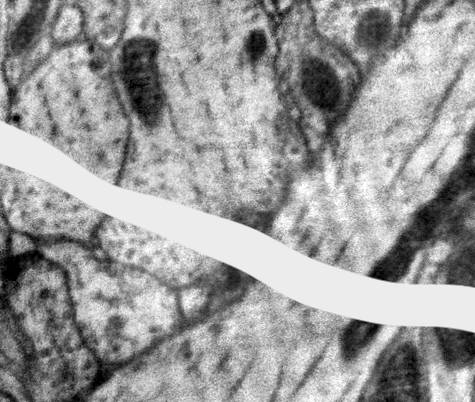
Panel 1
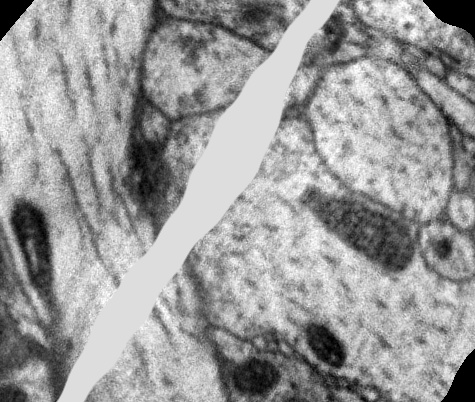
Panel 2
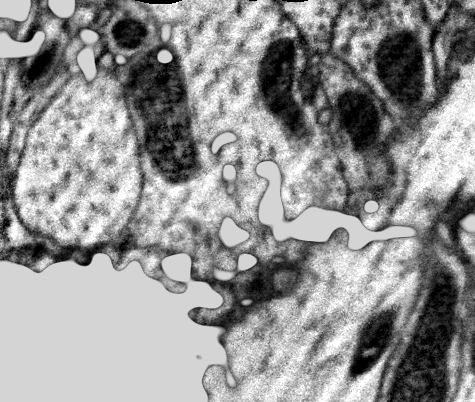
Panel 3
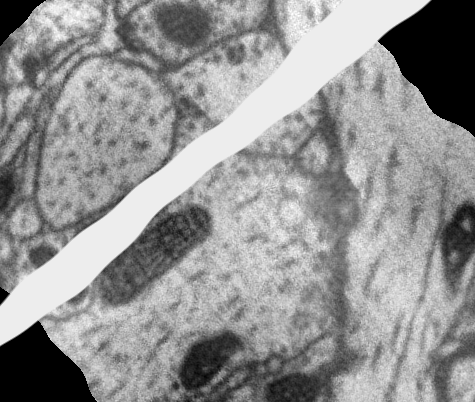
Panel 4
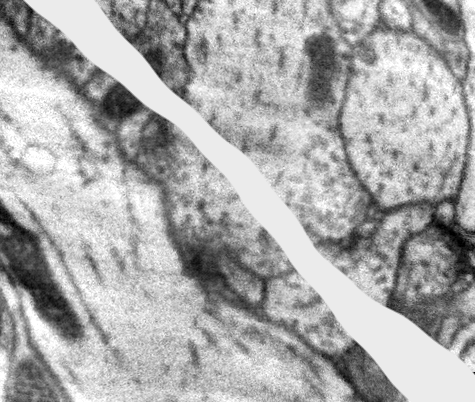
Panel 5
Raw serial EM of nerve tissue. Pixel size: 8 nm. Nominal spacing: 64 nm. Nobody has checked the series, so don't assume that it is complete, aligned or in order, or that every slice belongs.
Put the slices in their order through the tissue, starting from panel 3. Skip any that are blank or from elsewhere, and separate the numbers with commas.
3, 4, 2, 1, 5

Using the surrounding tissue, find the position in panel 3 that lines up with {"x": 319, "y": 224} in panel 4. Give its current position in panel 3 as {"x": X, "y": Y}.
{"x": 268, "y": 248}

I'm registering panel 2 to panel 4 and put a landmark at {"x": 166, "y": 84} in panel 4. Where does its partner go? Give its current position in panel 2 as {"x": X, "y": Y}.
{"x": 308, "y": 83}

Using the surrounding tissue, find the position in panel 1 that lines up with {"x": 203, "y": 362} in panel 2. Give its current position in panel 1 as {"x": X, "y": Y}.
{"x": 349, "y": 150}

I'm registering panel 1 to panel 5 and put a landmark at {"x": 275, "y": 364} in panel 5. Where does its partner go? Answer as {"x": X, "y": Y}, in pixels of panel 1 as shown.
{"x": 172, "y": 369}

